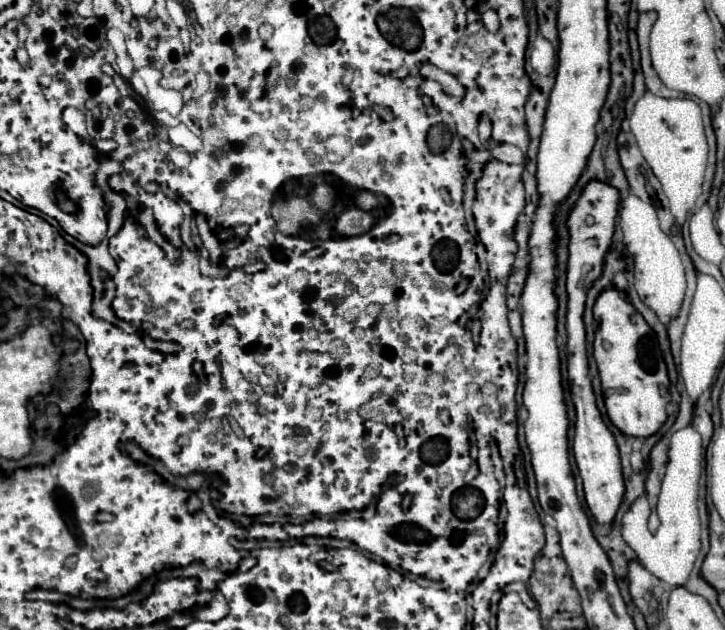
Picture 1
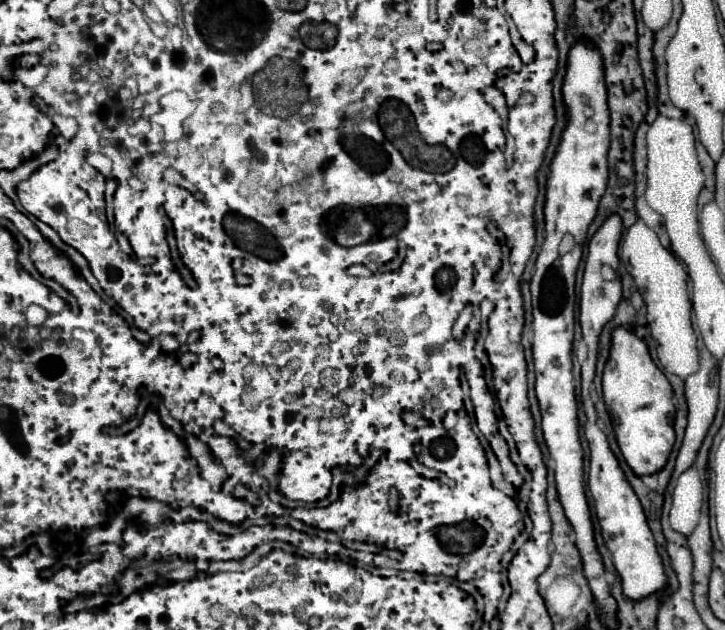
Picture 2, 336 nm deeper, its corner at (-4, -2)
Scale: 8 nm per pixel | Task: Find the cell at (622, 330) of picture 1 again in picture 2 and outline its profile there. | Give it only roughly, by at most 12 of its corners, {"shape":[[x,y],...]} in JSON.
{"shape":[[617,328],[602,380],[635,476],[663,470],[673,390],[647,344]]}

